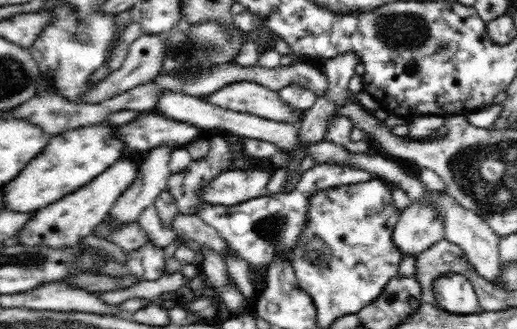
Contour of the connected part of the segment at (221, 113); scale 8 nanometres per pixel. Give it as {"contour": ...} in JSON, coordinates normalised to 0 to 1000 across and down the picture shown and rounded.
{"contour":[[[317,283],[308,298],[308,313],[298,334],[313,340],[313,353],[348,374],[364,374],[395,395],[408,401],[422,395],[429,410],[456,407],[464,419],[495,419],[495,426],[511,426],[511,432],[526,432],[542,453],[555,450],[565,456],[576,432],[573,416],[573,386],[565,386],[565,374],[545,374],[516,365],[515,359],[487,353],[484,347],[466,347],[464,340],[447,340],[435,328],[408,319],[395,298],[375,295],[352,283]]]}

